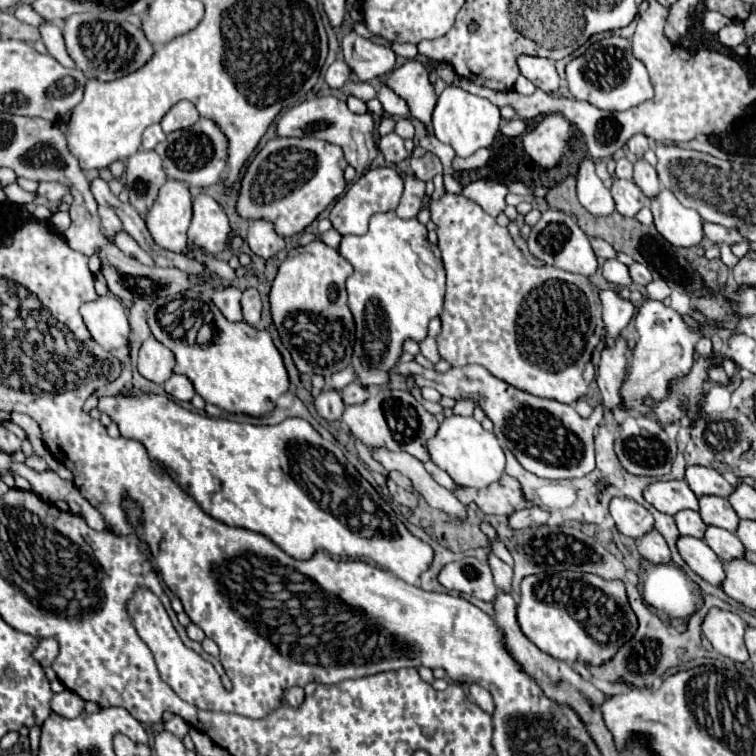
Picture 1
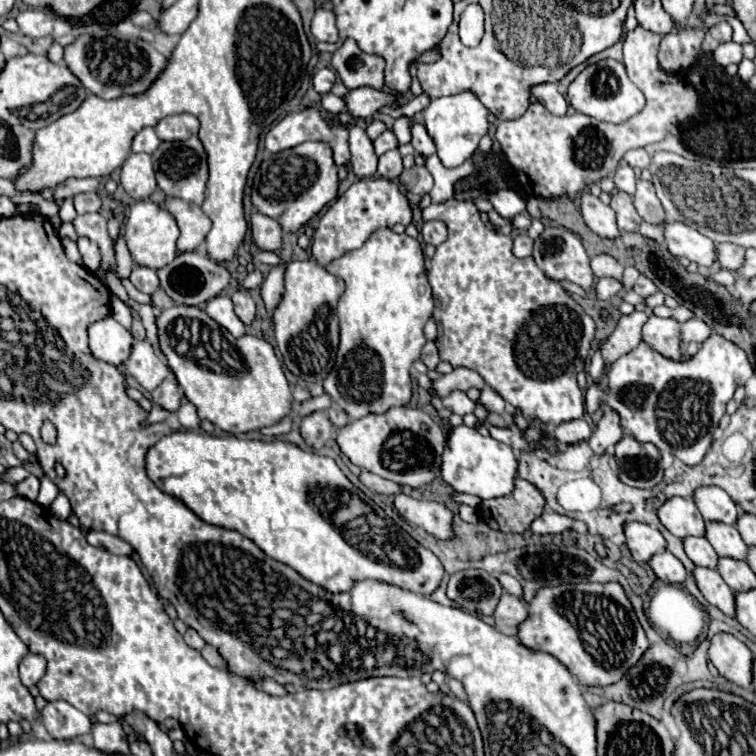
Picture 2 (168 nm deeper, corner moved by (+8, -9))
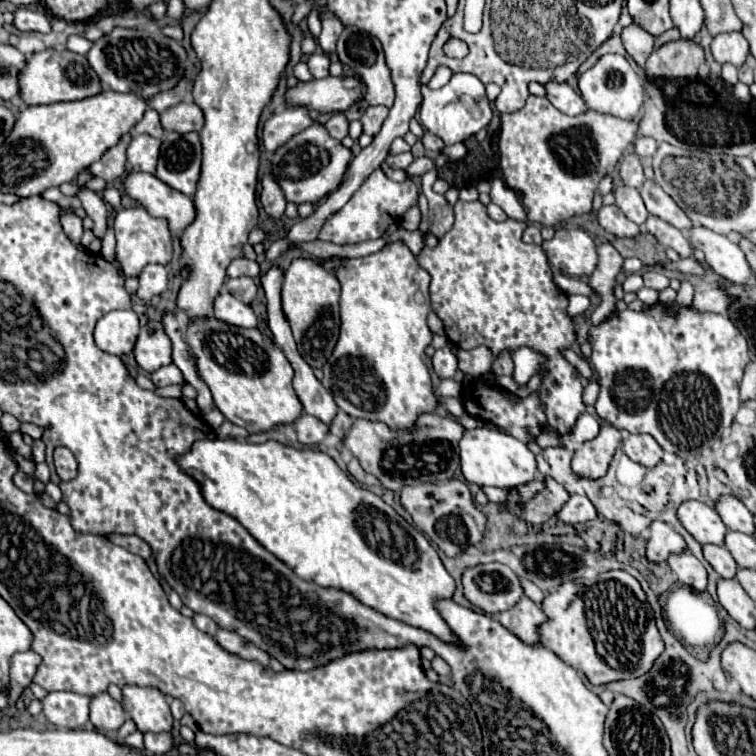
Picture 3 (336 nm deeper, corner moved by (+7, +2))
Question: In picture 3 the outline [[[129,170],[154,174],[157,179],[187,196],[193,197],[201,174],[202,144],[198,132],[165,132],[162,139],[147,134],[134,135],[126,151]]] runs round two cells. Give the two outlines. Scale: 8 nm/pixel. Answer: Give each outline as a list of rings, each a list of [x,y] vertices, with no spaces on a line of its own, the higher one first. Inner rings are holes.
[[[165,132],[155,176],[187,196],[193,197],[201,174],[202,144],[198,132]]]
[[[147,134],[134,135],[129,141],[126,159],[129,170],[154,174],[160,154],[162,139],[153,138]]]

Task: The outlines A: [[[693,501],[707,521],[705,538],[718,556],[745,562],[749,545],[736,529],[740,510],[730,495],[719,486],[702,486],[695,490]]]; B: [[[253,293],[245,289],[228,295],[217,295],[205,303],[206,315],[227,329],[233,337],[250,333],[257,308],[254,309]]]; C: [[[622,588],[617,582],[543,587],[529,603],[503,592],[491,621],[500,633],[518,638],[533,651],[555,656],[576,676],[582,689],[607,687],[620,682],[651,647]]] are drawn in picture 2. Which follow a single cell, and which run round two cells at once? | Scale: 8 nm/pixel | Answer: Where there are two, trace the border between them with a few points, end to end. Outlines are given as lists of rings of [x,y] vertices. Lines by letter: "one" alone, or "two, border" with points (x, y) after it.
A: two, border (707, 522), (717, 521), (735, 526)
B: two, border (230, 295), (235, 314), (249, 327)
C: two, border (528, 603), (527, 616), (518, 626), (516, 637)

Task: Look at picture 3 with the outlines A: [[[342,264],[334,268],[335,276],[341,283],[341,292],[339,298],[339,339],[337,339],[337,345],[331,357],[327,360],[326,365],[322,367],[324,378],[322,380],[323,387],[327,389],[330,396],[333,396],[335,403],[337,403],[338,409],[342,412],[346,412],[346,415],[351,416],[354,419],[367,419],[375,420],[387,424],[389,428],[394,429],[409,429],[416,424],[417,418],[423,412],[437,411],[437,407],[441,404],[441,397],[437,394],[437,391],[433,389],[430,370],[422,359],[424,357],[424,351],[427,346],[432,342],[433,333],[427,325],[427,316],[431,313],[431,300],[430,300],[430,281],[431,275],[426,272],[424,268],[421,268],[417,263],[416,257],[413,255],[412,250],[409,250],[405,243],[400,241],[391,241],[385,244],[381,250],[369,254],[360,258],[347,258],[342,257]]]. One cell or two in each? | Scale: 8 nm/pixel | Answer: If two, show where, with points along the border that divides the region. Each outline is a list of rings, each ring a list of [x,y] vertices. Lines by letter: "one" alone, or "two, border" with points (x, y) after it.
A: one

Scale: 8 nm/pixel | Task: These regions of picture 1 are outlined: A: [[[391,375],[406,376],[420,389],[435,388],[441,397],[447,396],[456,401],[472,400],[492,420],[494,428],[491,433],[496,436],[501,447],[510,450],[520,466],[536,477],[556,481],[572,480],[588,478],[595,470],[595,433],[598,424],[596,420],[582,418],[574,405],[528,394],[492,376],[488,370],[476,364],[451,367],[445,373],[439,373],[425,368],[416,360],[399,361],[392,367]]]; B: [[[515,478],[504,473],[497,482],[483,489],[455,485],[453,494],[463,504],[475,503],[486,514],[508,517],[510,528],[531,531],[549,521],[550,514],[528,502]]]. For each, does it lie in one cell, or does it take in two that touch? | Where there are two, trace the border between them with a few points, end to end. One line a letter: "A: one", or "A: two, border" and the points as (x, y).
A: one
B: two, border (533, 506), (514, 510), (506, 516)

